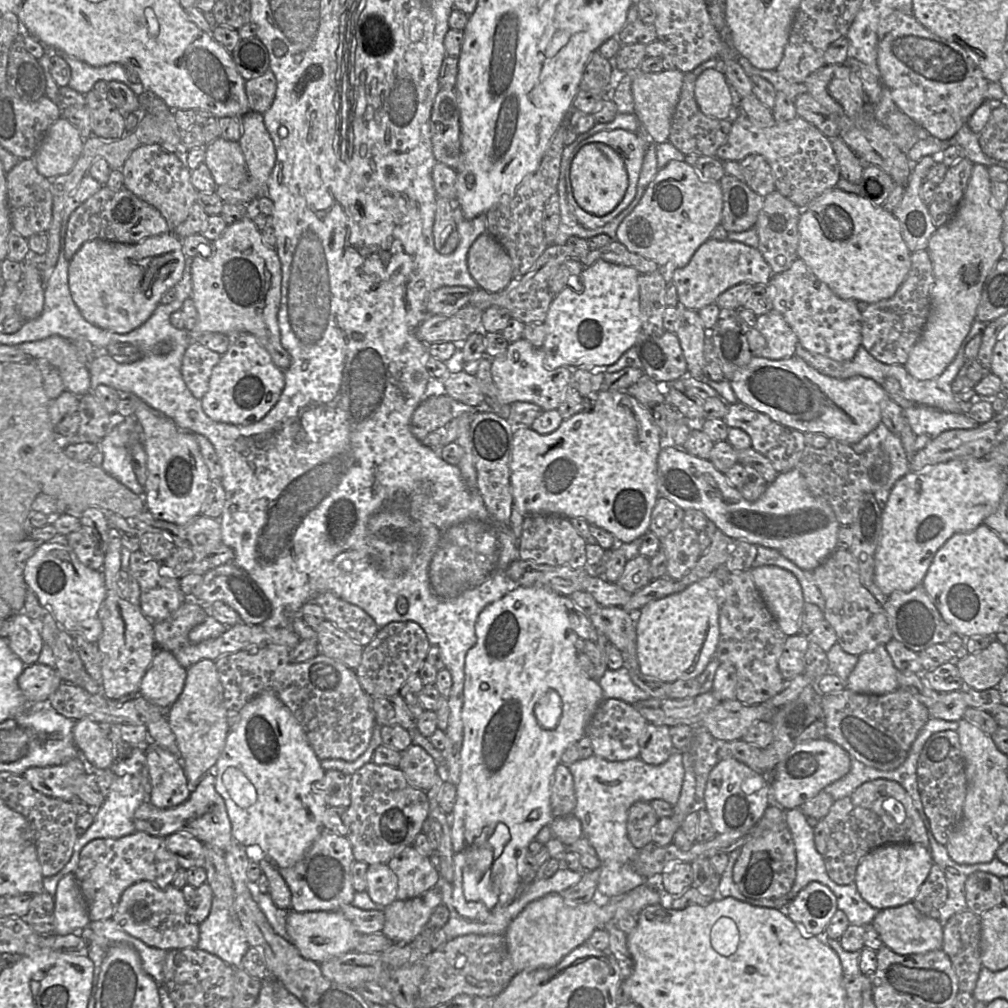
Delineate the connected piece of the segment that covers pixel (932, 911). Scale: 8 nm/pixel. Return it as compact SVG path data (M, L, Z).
M934 863L912 903L924 915L938 920L946 899L947 882L945 875L941 868Z

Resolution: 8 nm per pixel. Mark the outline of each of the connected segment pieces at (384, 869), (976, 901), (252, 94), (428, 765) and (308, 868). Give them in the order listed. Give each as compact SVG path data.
M387 864L369 865L366 873L367 893L383 908L397 899L397 878Z
M974 872L965 882L967 909L980 916L985 911L1003 905L1001 879L987 872Z
M268 69L259 77L245 82L245 92L252 111L265 113L272 105L277 89L274 73Z
M411 745L401 752L398 768L404 773L408 784L416 789L428 791L438 775L436 761L420 746Z
M322 829L300 861L291 867L278 868L291 891L290 909L296 912L336 911L352 903L356 890L352 885L350 868L354 861L347 837Z

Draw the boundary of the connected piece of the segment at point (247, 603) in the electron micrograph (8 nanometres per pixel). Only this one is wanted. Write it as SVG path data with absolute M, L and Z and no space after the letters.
M233 562L225 563L205 573L200 584L193 590L192 596L208 604L223 602L237 612L242 623L248 625L261 625L272 615L273 607L265 593L244 569Z

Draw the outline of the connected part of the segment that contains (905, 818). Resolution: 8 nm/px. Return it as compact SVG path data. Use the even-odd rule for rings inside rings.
M876 779L863 783L850 795L835 801L823 820L827 824L825 867L828 876L838 885L854 882L861 859L879 846L913 843L930 847L925 825L910 795L892 780Z

